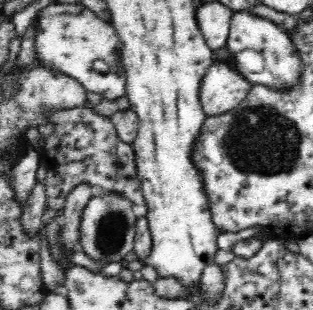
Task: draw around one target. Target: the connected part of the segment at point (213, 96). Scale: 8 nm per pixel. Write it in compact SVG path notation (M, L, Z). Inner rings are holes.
M215 61L201 80L200 102L208 116L227 113L243 101L252 83L233 66Z

